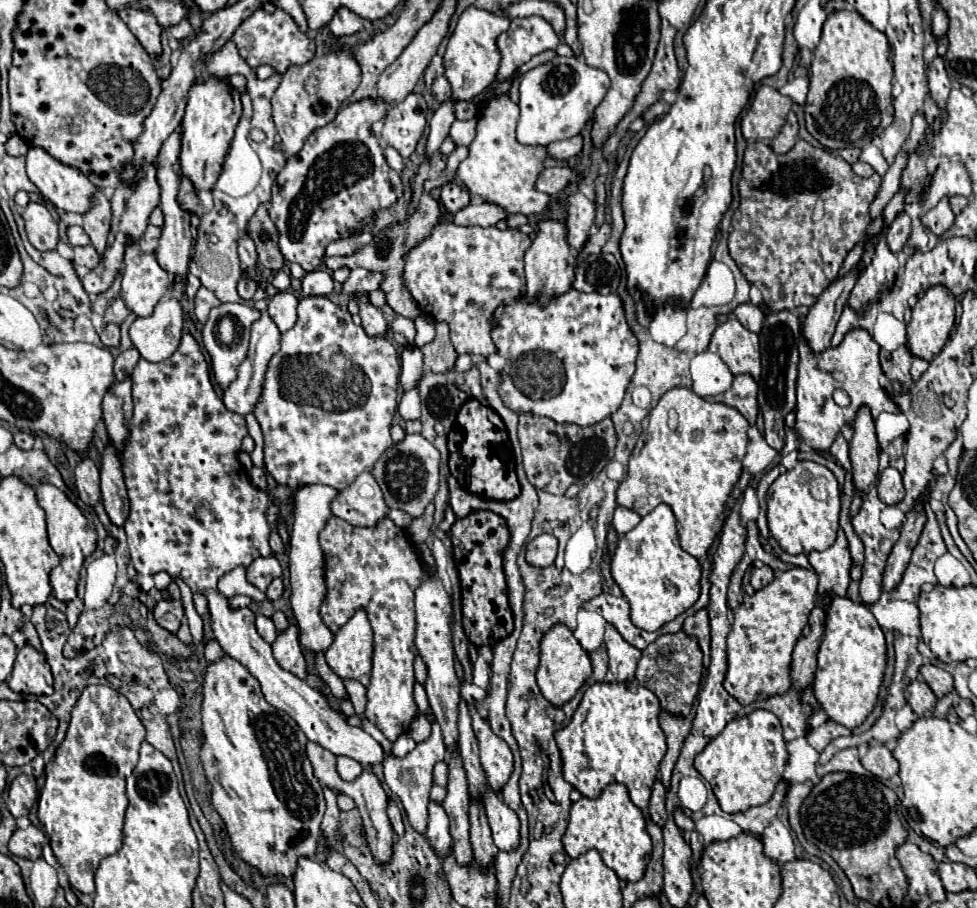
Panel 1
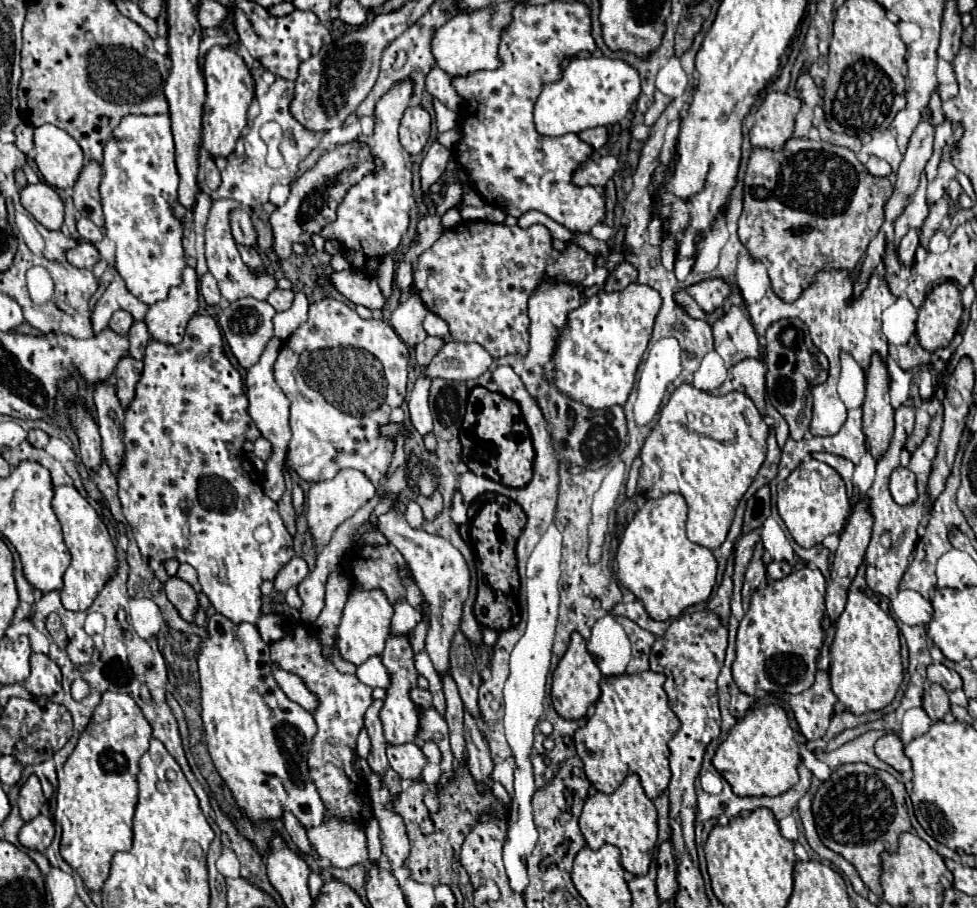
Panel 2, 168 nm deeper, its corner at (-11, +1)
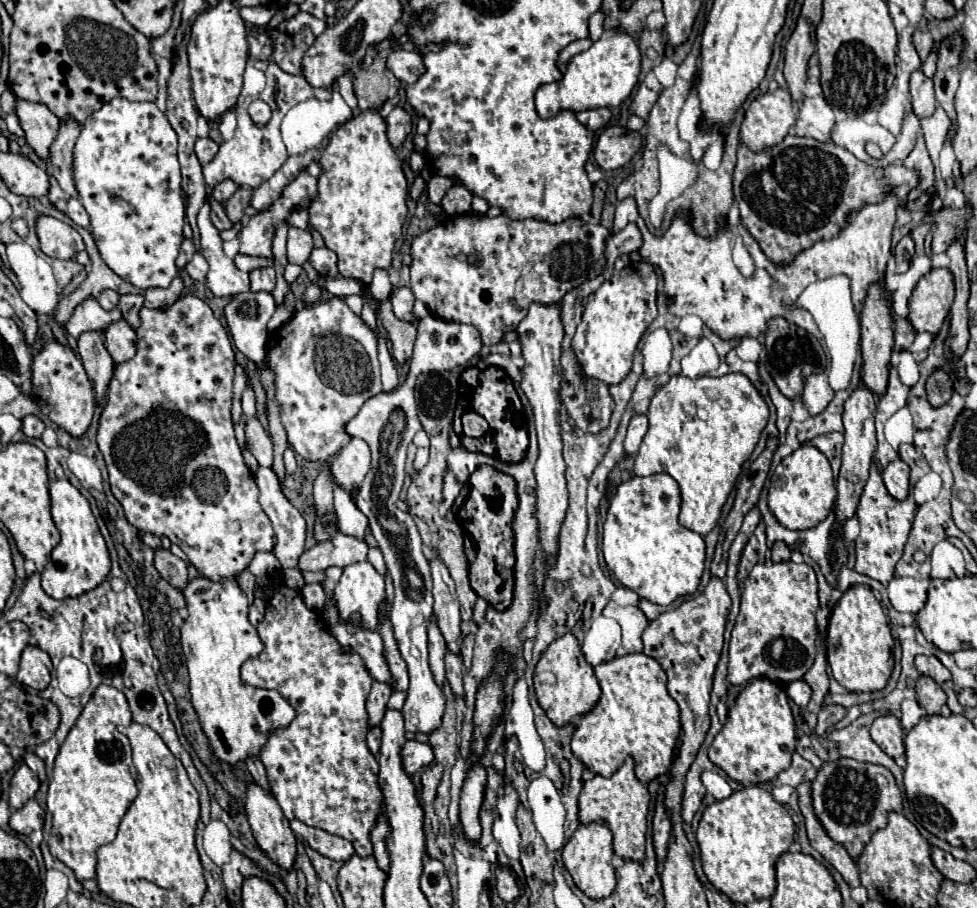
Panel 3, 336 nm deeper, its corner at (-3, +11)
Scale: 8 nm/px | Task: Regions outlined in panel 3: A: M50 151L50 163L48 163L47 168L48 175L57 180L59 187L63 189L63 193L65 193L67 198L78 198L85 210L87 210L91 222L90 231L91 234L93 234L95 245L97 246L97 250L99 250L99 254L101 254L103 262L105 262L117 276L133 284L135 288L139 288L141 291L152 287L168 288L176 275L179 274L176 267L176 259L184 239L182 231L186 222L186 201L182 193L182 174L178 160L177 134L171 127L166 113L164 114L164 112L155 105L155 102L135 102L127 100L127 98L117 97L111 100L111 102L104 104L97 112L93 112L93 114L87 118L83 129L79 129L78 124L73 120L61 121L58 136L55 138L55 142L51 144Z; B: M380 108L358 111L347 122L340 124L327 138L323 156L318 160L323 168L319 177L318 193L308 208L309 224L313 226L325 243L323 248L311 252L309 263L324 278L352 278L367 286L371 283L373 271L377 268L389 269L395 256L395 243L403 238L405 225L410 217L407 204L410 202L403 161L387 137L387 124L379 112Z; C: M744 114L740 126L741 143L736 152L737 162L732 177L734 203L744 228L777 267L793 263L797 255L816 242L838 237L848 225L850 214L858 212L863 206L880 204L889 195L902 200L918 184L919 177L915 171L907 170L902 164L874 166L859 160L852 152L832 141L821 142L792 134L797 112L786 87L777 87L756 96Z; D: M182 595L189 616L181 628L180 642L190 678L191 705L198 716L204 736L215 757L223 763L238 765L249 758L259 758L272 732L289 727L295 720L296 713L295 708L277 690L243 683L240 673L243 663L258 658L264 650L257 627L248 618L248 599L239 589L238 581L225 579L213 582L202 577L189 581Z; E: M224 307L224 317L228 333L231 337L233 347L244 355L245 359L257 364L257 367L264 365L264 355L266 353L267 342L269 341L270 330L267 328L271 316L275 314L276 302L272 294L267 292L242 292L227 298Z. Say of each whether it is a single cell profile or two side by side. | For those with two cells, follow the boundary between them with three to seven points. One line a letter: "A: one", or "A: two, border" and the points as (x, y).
A: two, border (80, 129), (72, 151), (74, 186), (78, 192), (78, 197)
B: two, border (324, 247), (328, 247), (336, 255), (337, 268), (340, 275)
C: two, border (791, 134), (787, 134), (776, 144), (759, 151), (754, 151), (744, 143), (741, 143)
D: one
E: one

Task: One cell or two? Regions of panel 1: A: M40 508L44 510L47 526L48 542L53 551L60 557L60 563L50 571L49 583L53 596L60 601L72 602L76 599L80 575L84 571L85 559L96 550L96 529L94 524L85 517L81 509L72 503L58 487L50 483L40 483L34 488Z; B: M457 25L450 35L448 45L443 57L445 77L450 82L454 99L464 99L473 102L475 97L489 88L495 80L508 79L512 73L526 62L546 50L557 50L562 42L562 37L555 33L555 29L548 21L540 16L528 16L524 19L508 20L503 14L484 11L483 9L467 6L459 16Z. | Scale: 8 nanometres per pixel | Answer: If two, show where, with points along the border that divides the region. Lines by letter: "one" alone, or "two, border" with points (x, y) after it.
A: one
B: two, border (511, 20), (508, 28), (496, 39), (501, 55), (496, 79)

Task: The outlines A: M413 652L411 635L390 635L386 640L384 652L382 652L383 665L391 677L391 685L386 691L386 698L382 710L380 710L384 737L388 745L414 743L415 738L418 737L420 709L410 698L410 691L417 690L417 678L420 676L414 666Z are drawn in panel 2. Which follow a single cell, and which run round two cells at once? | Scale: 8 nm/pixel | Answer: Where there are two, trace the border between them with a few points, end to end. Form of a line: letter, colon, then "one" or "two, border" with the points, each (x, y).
A: one

